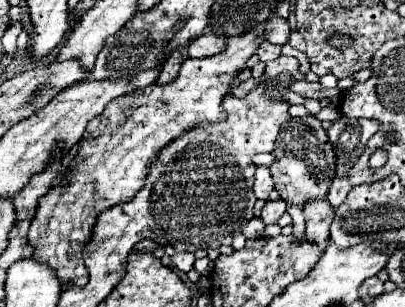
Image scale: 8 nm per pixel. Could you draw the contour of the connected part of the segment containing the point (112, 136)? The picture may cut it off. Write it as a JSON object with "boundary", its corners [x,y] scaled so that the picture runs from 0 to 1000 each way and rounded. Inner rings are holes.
{"boundary":[[[657,72],[622,85],[622,98],[602,98],[593,117],[568,117],[553,163],[523,189],[459,189],[440,248],[420,274],[370,274],[326,293],[277,326],[247,378],[217,397],[212,430],[193,463],[193,495],[173,534],[178,580],[168,580],[168,606],[148,619],[148,606],[128,593],[119,625],[94,651],[94,684],[69,749],[84,840],[128,866],[153,925],[217,925],[202,814],[212,788],[222,788],[237,704],[262,678],[331,645],[356,606],[356,580],[385,502],[415,463],[504,391],[558,391],[563,371],[548,326],[563,306],[578,248],[602,228],[612,189],[632,176],[652,130],[652,98]]]}

